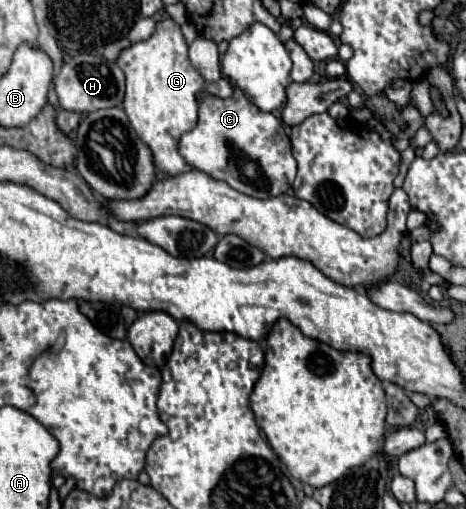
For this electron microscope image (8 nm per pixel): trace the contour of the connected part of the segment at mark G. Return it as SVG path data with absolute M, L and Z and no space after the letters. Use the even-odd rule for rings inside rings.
M167 17L157 23L153 37L131 45L117 59L117 65L123 69L127 79L127 93L123 107L129 117L129 123L135 129L137 137L153 151L155 167L171 177L193 169L179 155L179 139L183 133L191 131L197 125L197 111L199 111L197 93L205 91L221 99L233 95L233 89L225 77L221 77L215 83L205 81L201 73L191 65L187 49L189 45L181 33L181 27Z

